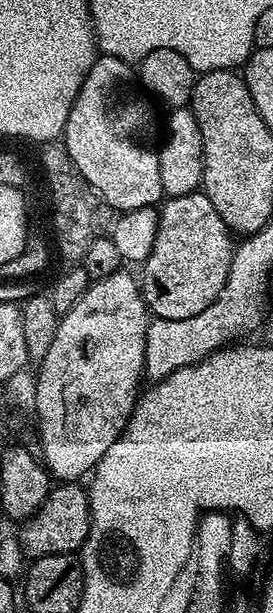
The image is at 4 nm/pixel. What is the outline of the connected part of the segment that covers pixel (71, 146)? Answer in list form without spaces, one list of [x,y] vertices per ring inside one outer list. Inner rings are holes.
[[[101,53],[96,63],[86,72],[82,88],[70,108],[62,145],[78,172],[100,195],[105,204],[116,212],[155,207],[165,197],[162,188],[162,172],[158,172],[158,153],[148,147],[148,133],[152,130],[152,114],[142,99],[132,91],[134,70],[127,62],[106,53]]]

